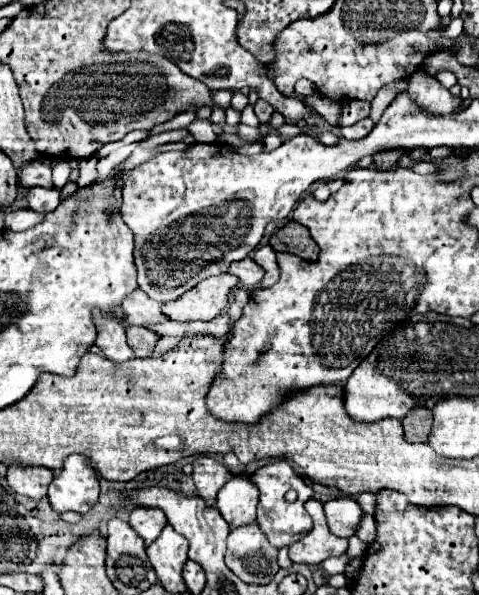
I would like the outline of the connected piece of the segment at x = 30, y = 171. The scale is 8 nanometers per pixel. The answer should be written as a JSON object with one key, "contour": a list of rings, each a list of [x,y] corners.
{"contour":[[[42,158],[24,162],[24,166],[20,166],[20,174],[16,182],[17,199],[21,199],[24,196],[24,190],[30,186],[44,186],[44,188],[54,186],[52,176],[50,176],[50,166]]]}

